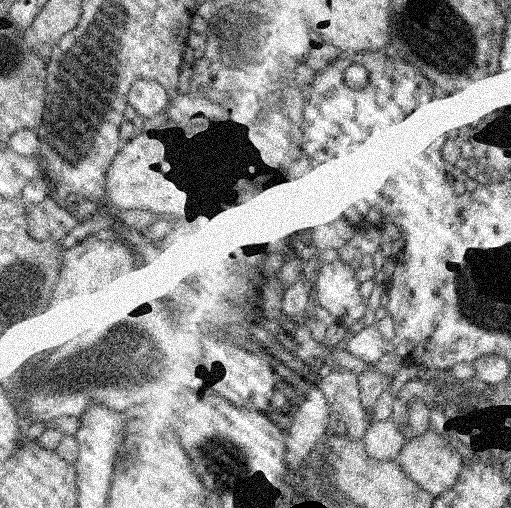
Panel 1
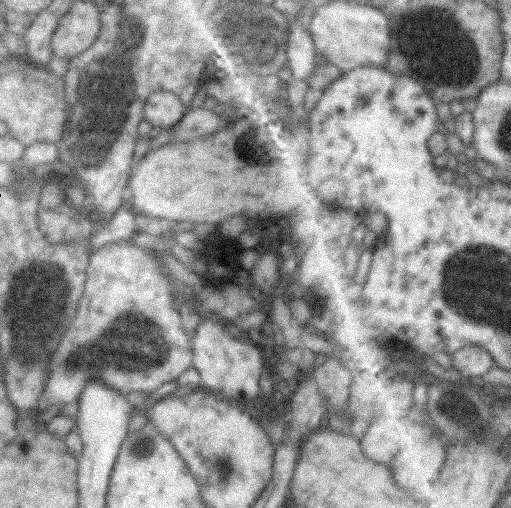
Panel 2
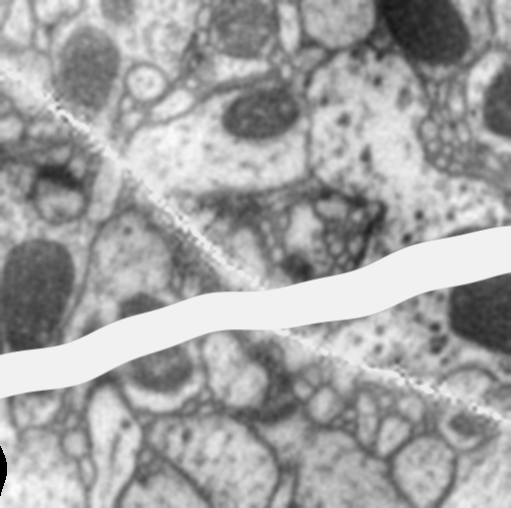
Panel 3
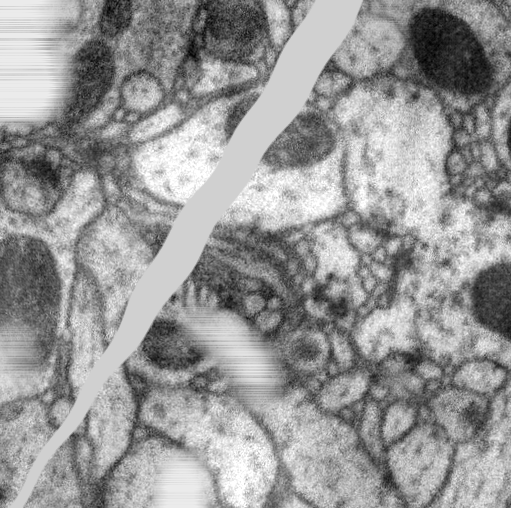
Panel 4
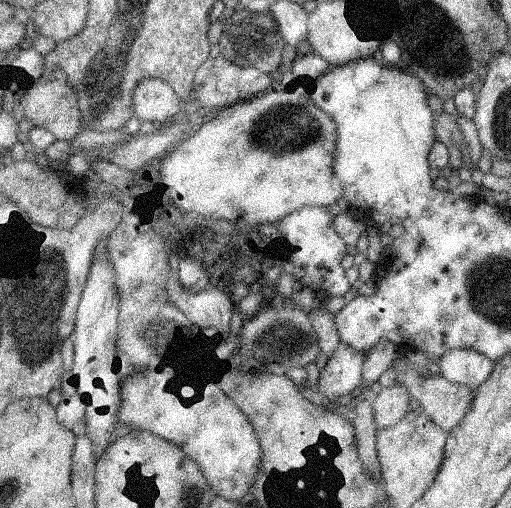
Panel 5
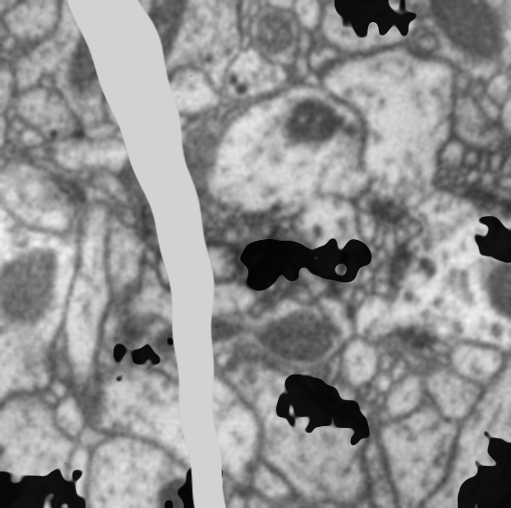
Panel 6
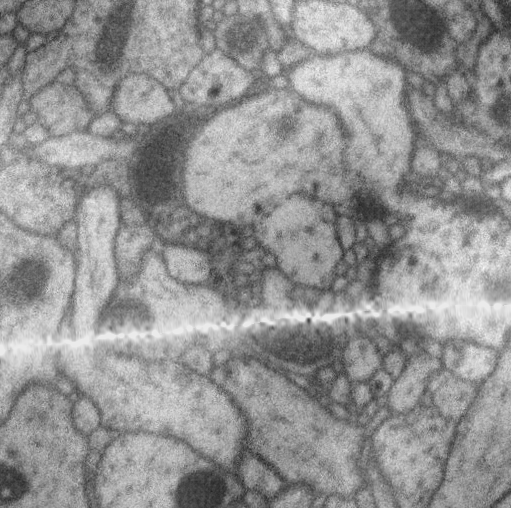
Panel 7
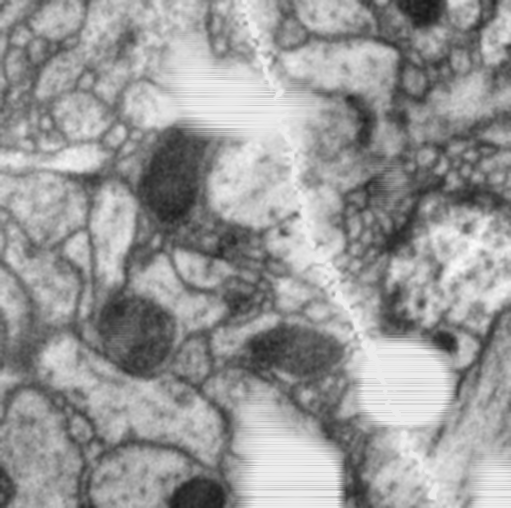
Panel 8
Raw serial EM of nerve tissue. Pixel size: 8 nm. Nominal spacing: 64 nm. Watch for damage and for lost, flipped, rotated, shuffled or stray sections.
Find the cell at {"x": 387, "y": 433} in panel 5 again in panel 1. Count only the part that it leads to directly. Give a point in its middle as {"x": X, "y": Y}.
{"x": 426, "y": 458}

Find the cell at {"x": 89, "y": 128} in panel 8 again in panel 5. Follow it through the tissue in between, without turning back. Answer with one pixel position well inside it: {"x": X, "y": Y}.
{"x": 53, "y": 105}

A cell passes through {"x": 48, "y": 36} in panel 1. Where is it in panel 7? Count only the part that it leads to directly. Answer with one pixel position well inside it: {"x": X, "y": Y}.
{"x": 45, "y": 12}

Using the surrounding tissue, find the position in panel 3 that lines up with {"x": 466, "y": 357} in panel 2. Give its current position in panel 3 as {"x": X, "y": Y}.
{"x": 467, "y": 378}

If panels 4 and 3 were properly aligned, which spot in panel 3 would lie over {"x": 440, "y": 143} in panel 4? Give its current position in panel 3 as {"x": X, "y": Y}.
{"x": 413, "y": 111}

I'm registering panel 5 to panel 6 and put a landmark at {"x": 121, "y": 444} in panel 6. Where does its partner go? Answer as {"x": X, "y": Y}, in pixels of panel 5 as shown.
{"x": 131, "y": 442}

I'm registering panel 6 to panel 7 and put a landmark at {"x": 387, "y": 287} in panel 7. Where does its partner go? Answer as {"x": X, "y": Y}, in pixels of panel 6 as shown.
{"x": 409, "y": 281}

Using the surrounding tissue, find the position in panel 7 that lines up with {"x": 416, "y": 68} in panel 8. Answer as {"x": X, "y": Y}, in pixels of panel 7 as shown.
{"x": 411, "y": 79}

